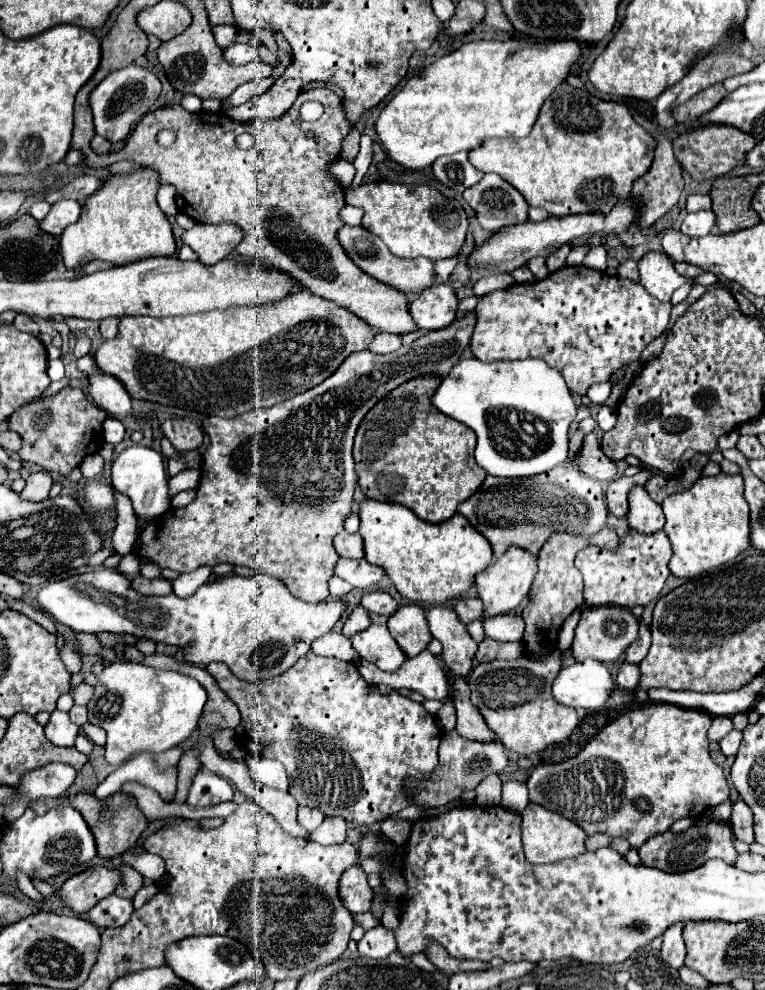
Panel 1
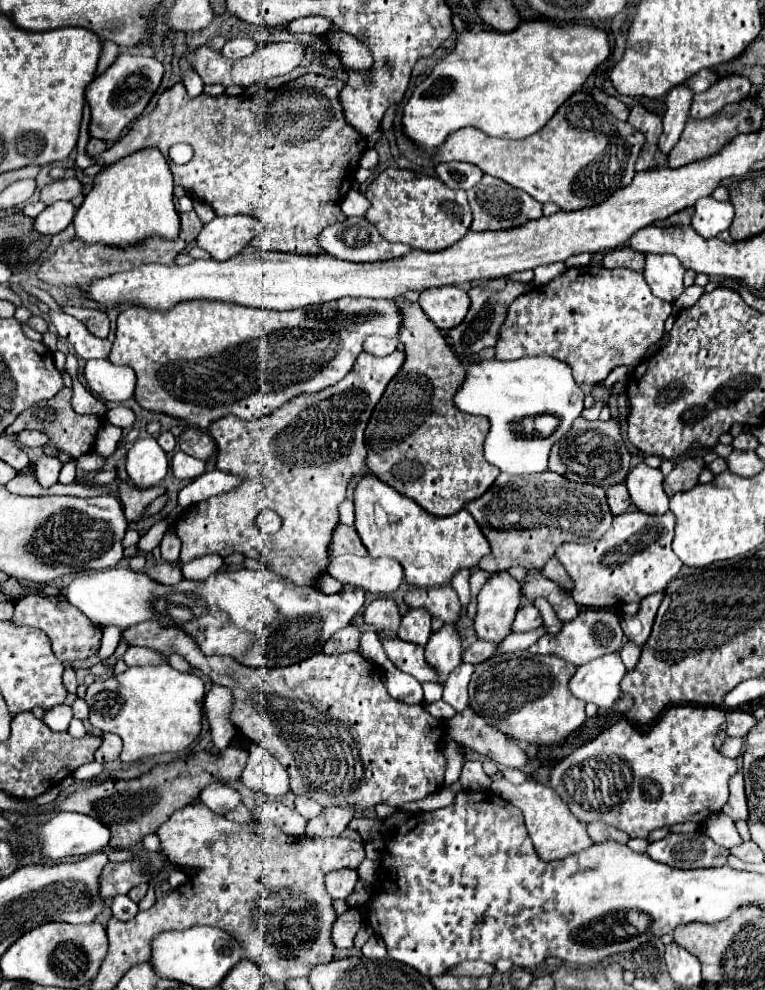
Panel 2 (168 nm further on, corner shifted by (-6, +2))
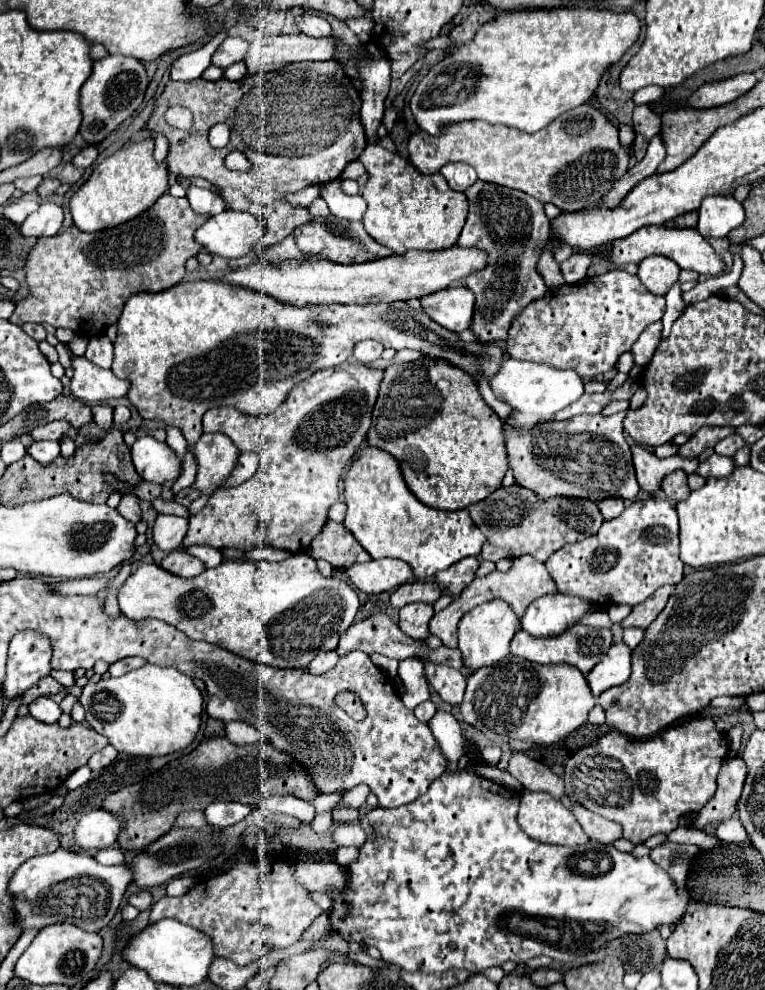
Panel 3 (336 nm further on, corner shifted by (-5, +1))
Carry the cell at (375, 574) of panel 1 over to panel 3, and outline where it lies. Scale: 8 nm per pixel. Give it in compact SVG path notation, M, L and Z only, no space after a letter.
M378 559L368 563L354 563L344 569L352 587L364 593L394 591L408 579L412 579L412 569L400 559Z

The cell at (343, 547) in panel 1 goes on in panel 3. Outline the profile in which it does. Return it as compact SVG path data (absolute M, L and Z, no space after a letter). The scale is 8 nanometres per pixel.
M336 521L324 525L322 533L310 543L308 553L314 559L328 561L336 569L344 569L352 563L364 563L372 559L354 539L354 535L350 535L350 531Z

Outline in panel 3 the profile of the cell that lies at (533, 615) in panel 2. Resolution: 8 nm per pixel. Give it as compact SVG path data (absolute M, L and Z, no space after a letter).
M544 595L530 603L520 619L520 627L534 637L548 637L564 633L586 611L594 611L596 605L572 595Z

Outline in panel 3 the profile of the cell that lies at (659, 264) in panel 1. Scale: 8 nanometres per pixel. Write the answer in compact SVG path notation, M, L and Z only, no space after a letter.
M662 255L648 257L638 267L638 277L652 295L666 295L668 289L678 281L680 273L680 267Z

